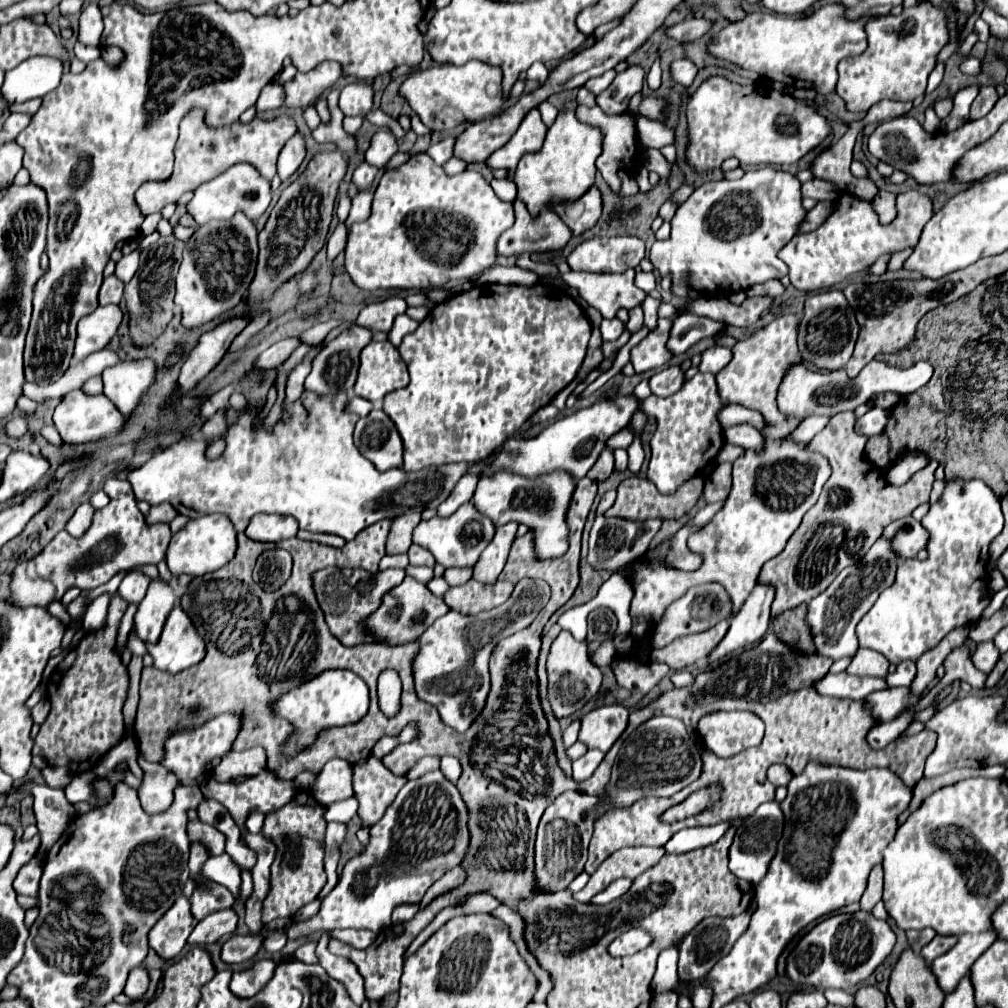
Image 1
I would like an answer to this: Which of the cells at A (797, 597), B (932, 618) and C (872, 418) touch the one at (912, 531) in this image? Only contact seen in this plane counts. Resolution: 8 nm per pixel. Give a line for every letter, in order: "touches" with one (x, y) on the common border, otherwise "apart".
A: touches (893, 521)
B: touches (927, 532)
C: apart

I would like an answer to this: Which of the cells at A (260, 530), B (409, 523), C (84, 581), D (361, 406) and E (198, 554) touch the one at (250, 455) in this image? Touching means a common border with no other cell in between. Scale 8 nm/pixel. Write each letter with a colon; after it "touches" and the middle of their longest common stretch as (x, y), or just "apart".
A: touches (273, 513)
B: touches (406, 512)
C: touches (131, 488)
D: touches (351, 411)
E: touches (220, 513)

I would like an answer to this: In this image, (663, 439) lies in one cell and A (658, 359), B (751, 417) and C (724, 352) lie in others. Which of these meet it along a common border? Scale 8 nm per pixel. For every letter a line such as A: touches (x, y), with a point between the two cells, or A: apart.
A: apart
B: touches (718, 419)
C: touches (709, 372)

